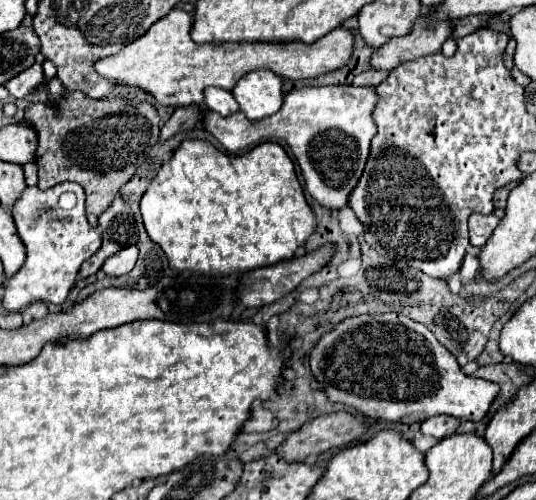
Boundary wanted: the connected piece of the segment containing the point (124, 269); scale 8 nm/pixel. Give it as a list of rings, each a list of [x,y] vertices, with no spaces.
[[[132,245],[128,249],[122,249],[120,253],[112,255],[104,265],[102,265],[102,271],[110,277],[120,277],[120,275],[126,275],[134,269],[136,265],[136,259],[138,259],[138,247]]]

